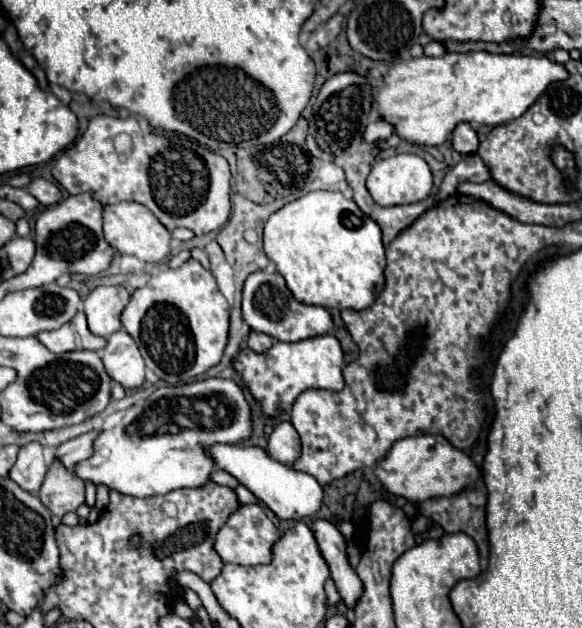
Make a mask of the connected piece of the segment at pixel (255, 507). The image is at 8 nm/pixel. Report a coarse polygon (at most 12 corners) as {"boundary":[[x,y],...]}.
{"boundary":[[242,503],[214,537],[224,563],[270,563],[278,539],[258,503]]}

